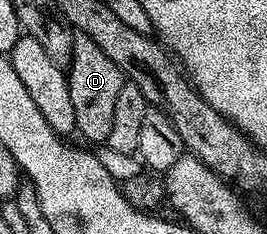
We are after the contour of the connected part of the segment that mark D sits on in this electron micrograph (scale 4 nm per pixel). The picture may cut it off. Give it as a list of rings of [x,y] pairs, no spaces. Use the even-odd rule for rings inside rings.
[[[77,33],[73,36],[73,62],[67,69],[71,106],[75,109],[76,134],[82,135],[89,143],[108,144],[111,137],[111,124],[115,114],[115,100],[119,97],[119,89],[127,82],[119,65],[91,41],[91,37]]]

